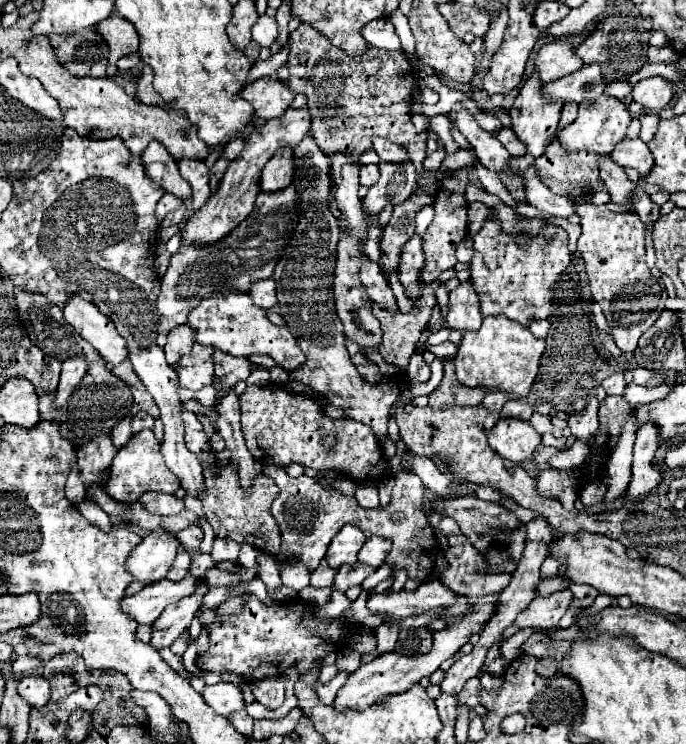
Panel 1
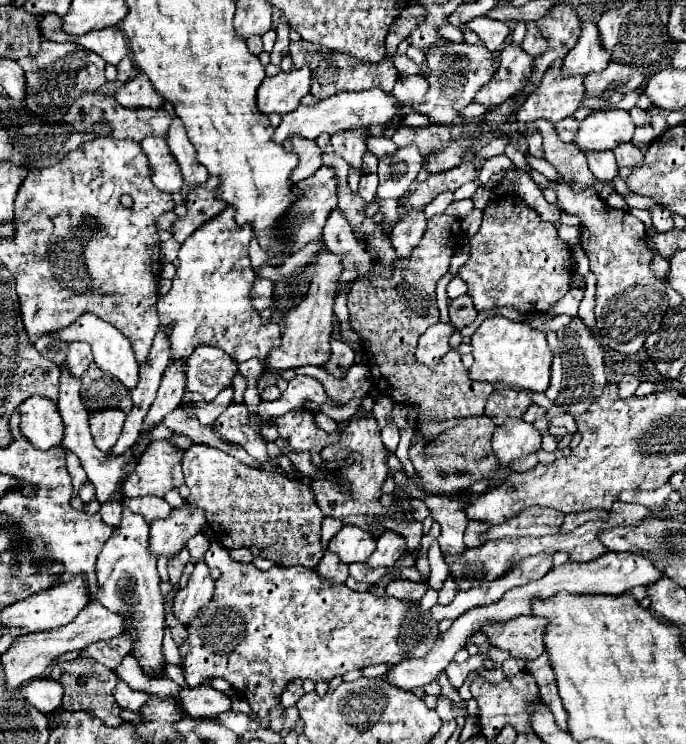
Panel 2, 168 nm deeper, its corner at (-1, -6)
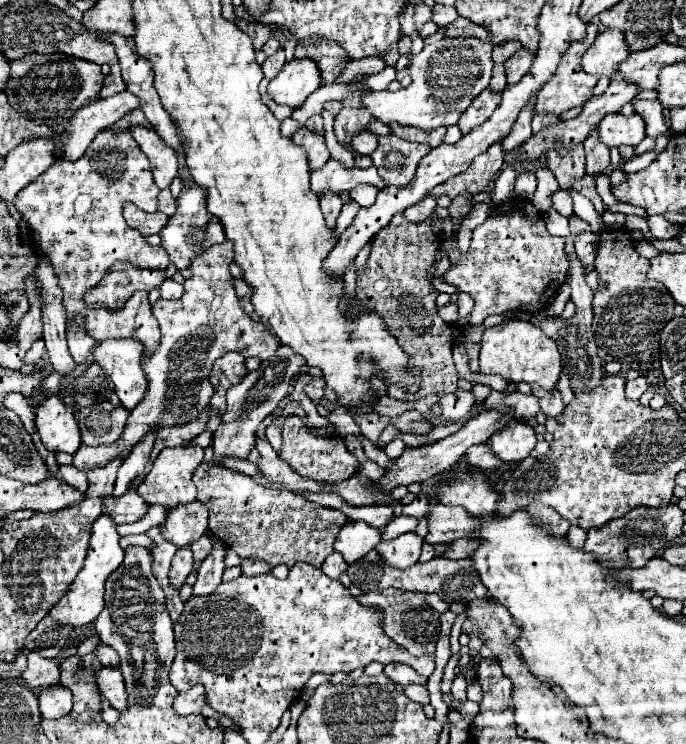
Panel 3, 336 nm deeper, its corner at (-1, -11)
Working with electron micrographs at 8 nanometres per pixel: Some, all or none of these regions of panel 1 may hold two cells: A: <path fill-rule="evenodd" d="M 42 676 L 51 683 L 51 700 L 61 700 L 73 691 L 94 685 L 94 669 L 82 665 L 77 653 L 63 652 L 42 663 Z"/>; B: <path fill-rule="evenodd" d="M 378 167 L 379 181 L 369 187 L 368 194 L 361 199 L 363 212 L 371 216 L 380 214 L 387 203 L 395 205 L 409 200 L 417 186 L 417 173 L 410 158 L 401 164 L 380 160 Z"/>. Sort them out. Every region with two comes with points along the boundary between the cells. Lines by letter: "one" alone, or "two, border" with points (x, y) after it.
A: one
B: one

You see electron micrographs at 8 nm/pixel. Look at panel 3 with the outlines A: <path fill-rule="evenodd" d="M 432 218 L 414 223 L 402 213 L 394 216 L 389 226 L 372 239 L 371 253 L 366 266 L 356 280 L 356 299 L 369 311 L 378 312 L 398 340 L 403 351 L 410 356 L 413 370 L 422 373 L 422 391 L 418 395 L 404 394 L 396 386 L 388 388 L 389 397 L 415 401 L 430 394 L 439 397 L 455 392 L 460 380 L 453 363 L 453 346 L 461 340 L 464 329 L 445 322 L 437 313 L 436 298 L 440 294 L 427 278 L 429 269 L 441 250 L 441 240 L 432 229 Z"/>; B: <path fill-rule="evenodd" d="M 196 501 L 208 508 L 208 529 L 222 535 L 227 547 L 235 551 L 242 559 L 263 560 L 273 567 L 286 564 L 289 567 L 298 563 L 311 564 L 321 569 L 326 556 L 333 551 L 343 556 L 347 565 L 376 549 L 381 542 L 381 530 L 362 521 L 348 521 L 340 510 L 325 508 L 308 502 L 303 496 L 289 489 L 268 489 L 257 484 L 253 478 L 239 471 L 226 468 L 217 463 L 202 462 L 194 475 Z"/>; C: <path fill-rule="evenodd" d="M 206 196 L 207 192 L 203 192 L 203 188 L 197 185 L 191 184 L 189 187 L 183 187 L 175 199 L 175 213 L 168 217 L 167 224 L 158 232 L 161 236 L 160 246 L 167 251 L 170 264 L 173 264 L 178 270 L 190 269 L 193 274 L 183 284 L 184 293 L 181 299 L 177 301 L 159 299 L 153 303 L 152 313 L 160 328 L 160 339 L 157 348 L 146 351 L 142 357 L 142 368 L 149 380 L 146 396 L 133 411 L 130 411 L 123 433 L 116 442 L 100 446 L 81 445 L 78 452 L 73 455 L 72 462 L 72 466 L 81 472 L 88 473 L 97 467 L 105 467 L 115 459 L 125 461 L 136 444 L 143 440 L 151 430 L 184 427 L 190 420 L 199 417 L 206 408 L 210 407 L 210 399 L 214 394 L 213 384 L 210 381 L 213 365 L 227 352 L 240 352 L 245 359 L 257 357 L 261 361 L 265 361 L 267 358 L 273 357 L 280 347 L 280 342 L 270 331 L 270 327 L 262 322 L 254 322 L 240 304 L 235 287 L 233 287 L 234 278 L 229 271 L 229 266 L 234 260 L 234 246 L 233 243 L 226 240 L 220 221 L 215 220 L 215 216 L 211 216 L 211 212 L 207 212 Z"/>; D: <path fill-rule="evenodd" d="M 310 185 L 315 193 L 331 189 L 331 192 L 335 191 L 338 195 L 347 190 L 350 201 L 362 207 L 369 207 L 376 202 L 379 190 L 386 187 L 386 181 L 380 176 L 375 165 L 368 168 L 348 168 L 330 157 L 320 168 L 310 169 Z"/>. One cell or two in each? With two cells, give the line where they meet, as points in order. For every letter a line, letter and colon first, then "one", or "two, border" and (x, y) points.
A: one
B: two, border (348, 521), (340, 528), (334, 539), (334, 550)
C: two, border (226, 240), (210, 246), (202, 254), (197, 255), (192, 260), (190, 268)
D: two, border (378, 190), (375, 186), (362, 183), (355, 185), (349, 191)

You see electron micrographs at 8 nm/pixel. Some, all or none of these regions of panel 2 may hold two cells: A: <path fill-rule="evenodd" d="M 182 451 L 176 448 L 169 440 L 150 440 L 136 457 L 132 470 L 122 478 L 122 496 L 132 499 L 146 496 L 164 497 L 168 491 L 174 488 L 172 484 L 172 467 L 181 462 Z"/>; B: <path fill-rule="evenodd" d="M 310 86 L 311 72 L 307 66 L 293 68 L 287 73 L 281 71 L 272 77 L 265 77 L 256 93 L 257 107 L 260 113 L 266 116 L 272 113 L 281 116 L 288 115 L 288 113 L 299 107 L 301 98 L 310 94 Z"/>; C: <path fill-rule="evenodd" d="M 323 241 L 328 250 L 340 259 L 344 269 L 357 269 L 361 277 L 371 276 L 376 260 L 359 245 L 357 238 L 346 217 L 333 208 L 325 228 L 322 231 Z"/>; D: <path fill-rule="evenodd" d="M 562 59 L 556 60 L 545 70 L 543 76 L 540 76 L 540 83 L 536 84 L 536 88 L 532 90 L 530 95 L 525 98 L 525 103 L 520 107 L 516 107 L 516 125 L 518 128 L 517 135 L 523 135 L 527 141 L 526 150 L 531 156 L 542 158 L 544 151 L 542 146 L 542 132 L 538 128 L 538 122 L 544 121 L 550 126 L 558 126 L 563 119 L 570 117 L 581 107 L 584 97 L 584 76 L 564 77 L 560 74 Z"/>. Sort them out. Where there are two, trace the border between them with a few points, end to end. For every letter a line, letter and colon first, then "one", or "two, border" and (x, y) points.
A: one
B: one
C: one
D: one

